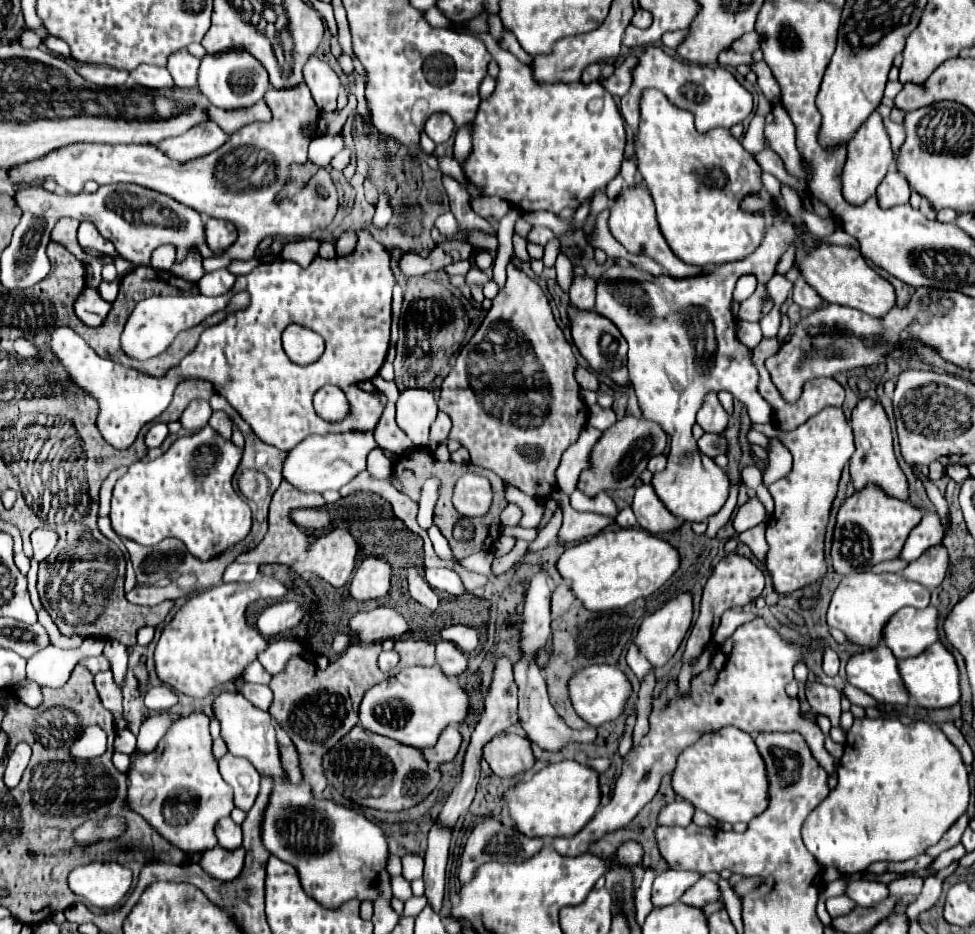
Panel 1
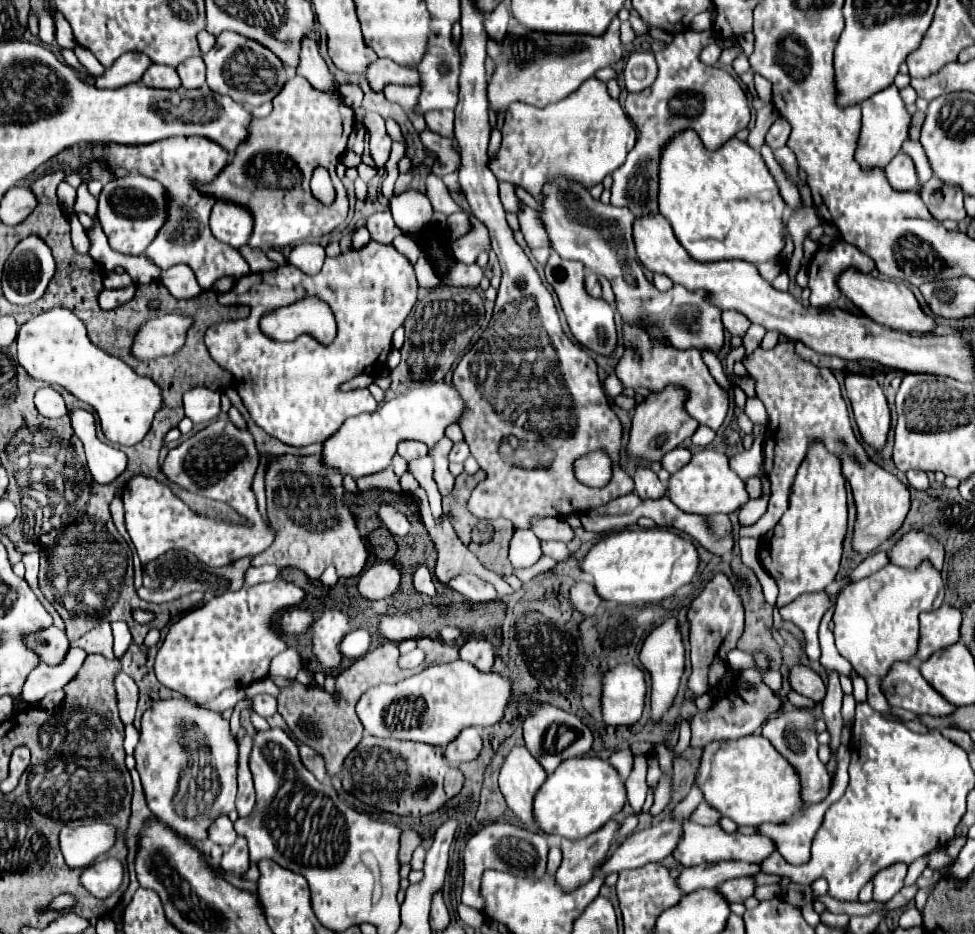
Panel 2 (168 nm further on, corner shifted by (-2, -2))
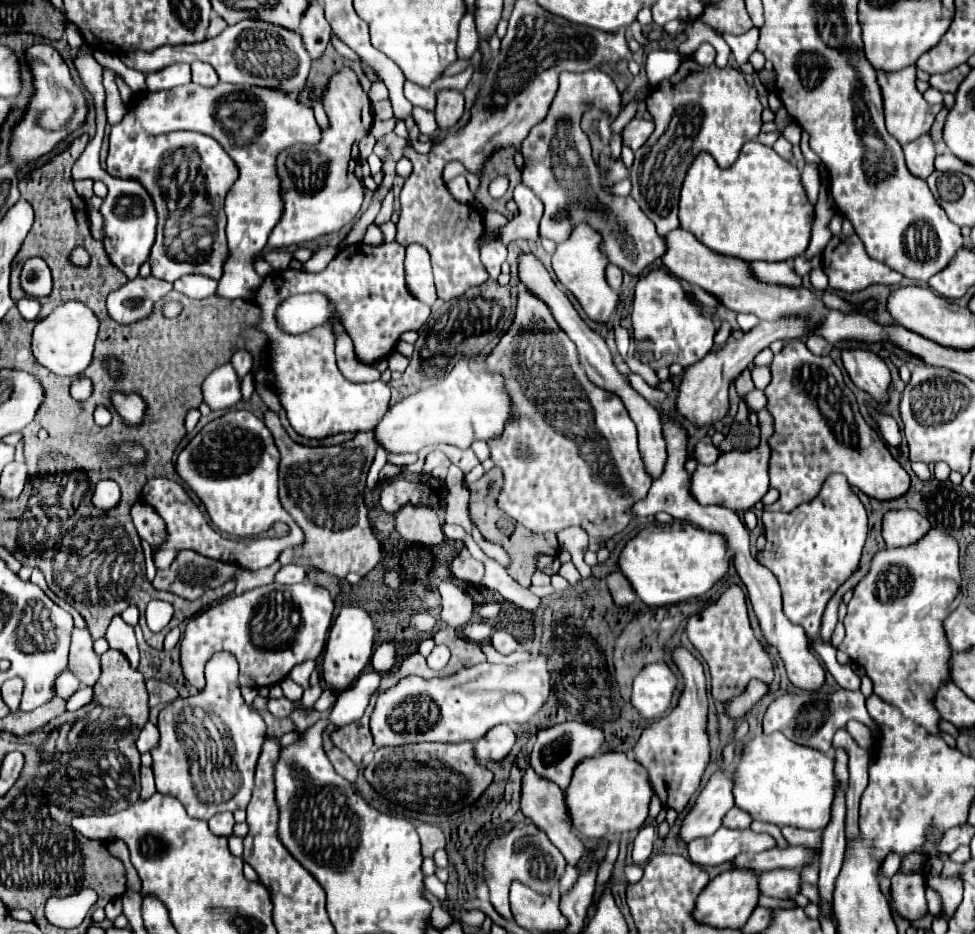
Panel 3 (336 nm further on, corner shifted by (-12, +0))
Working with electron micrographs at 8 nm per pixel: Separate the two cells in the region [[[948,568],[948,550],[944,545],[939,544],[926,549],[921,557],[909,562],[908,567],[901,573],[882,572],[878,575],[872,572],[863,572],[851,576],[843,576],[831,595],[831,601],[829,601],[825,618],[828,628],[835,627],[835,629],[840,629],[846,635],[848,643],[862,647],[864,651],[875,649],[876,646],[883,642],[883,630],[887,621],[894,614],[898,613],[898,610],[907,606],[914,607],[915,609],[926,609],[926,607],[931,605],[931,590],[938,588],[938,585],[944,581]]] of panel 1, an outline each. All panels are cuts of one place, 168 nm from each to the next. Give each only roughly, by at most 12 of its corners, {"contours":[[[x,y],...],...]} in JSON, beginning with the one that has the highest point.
{"contours":[[[933,545],[901,575],[938,588],[949,568],[948,550]],[[901,573],[843,576],[828,628],[865,650],[903,607],[926,609],[931,589]]]}

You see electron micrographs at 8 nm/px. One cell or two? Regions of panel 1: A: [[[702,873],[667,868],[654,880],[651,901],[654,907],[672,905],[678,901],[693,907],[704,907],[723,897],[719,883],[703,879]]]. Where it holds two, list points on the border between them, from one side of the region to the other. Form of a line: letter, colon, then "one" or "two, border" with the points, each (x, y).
A: two, border (702, 879), (695, 882), (679, 900)

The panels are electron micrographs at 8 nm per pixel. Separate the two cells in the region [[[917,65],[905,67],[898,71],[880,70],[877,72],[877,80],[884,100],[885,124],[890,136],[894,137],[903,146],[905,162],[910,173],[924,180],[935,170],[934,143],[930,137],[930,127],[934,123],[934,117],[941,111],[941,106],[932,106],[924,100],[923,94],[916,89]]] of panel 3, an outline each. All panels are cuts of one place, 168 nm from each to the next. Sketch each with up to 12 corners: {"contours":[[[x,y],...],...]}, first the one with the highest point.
{"contours":[[[917,65],[880,70],[890,136],[906,145],[930,132],[941,106],[916,89]],[[930,133],[903,145],[906,165],[925,180],[937,154]]]}

